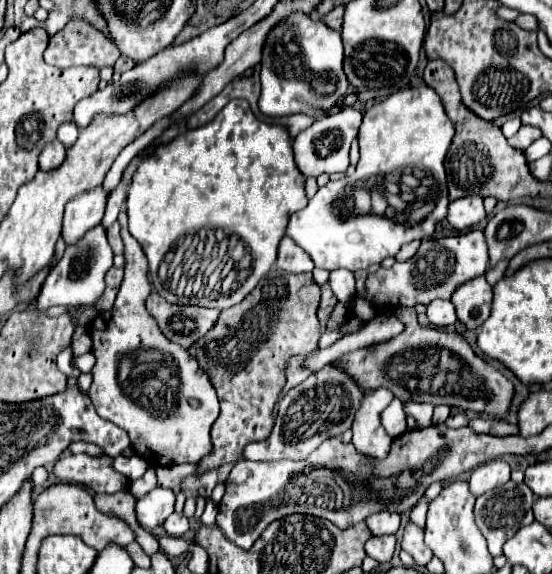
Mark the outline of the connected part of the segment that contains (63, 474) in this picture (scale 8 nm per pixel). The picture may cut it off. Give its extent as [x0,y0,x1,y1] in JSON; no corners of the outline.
[53,455,127,493]

